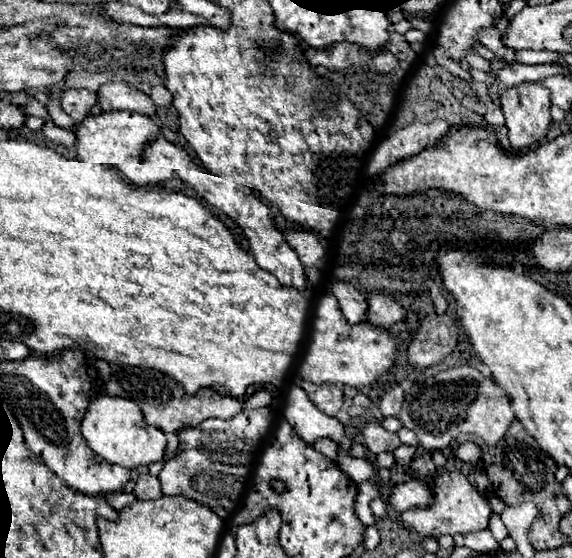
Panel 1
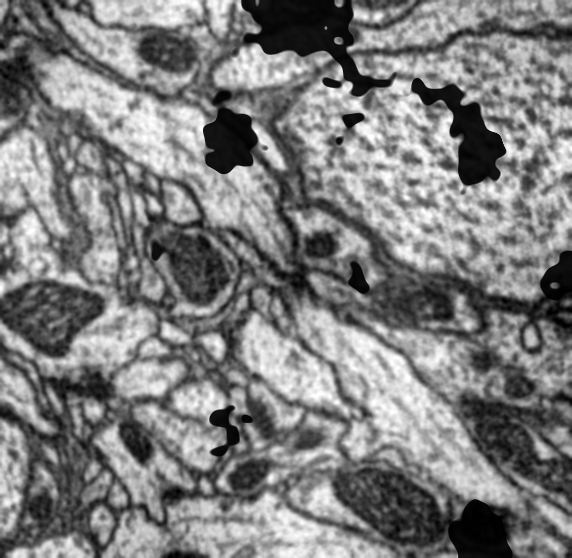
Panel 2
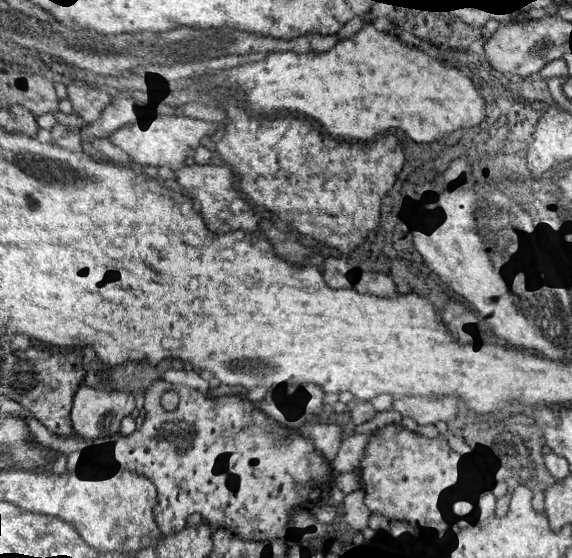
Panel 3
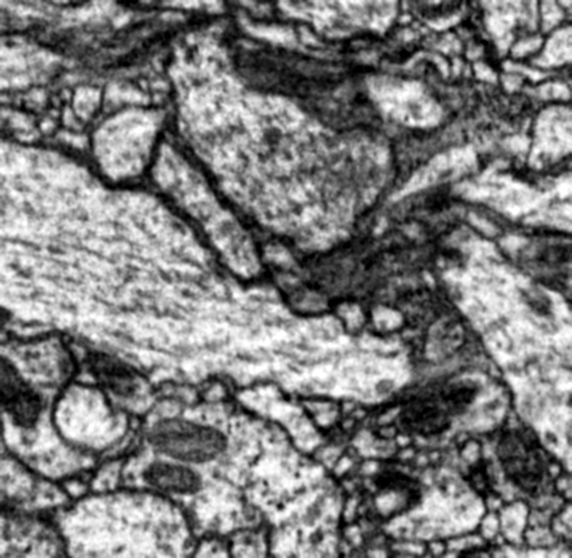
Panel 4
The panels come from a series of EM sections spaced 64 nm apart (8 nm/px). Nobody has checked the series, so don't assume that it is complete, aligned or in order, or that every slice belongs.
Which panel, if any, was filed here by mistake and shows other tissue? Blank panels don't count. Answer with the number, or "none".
2

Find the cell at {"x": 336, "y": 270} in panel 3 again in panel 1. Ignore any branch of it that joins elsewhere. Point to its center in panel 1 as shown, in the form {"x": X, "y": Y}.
{"x": 354, "y": 307}

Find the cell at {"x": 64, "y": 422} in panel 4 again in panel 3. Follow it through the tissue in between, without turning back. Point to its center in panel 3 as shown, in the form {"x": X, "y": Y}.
{"x": 97, "y": 415}

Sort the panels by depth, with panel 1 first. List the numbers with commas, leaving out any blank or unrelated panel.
1, 4, 3

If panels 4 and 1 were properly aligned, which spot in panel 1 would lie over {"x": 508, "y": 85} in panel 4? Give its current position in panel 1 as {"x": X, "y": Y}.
{"x": 469, "y": 69}

